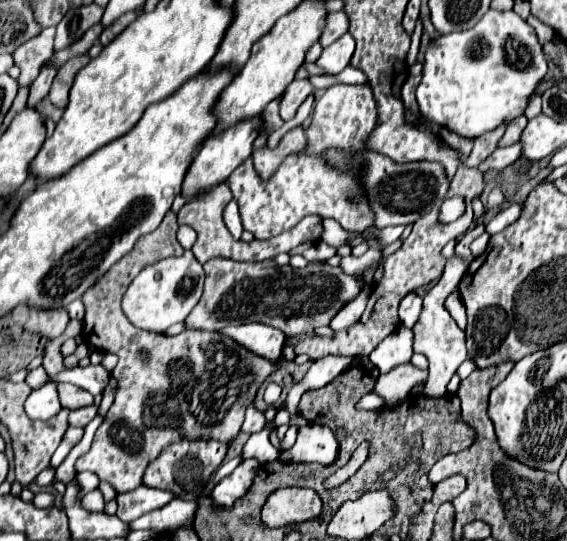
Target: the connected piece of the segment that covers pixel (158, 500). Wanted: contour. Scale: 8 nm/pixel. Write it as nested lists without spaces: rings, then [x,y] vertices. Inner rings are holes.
[[[149,486],[135,488],[131,492],[117,494],[116,515],[124,522],[132,522],[142,515],[169,504],[175,496],[165,490],[155,490]]]

